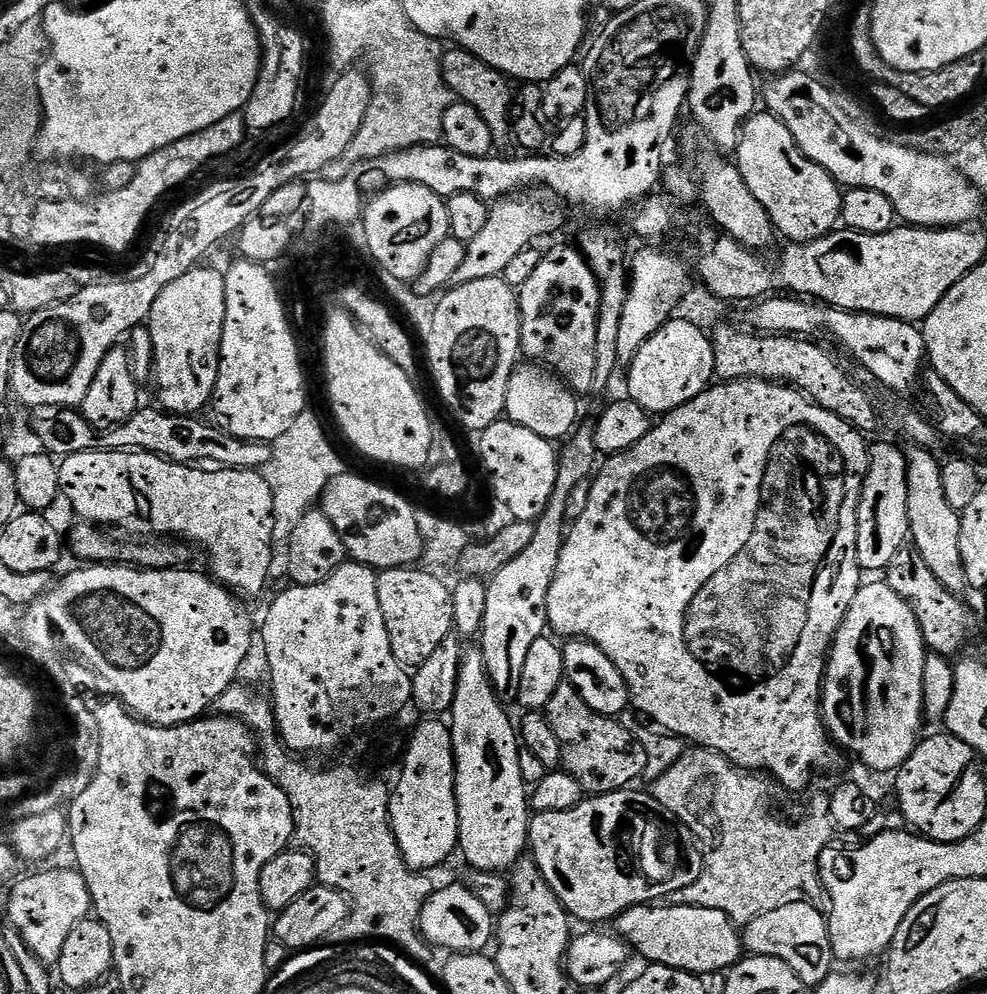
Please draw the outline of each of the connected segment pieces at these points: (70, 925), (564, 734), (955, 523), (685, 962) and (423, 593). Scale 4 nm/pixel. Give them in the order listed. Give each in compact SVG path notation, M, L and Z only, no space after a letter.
M52 868L49 872L36 872L25 880L17 879L8 896L8 920L17 928L13 929L34 955L49 966L59 965L62 946L66 946L70 930L74 930L78 922L89 919L93 911L86 882L79 871L69 868Z
M565 682L554 690L546 715L550 726L554 726L558 743L562 745L563 771L569 772L584 787L585 793L601 796L607 792L623 792L644 776L646 750L635 731L620 724L624 722L619 719L590 710L574 686Z
M905 447L903 454L908 463L908 530L914 551L922 554L926 566L930 566L934 578L938 578L942 586L951 592L963 593L968 588L968 579L962 564L960 513L946 502L946 493L942 490L941 461L936 461L927 448L908 447L912 448Z
M683 902L639 904L617 916L614 927L615 935L635 955L637 952L644 962L670 966L674 970L691 972L701 978L707 977L707 972L723 973L742 959L741 933L737 925L726 914L722 914L722 910L699 908L697 904Z
M420 566L385 568L376 581L378 606L382 606L382 618L386 618L386 634L390 634L390 650L394 650L394 658L401 666L418 669L438 646L442 646L446 637L453 635L452 588Z

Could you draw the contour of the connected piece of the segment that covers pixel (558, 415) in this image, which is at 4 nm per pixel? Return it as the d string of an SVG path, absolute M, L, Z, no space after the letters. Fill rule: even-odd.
M524 362L514 369L510 386L506 386L504 411L507 419L518 426L526 426L526 430L534 430L534 434L542 434L542 438L560 442L577 427L576 396L577 393L573 389L547 368Z

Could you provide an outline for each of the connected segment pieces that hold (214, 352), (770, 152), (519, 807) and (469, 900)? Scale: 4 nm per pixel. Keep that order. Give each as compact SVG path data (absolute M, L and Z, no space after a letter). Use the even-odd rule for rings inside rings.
M197 266L182 278L170 282L162 294L152 303L146 326L152 339L152 363L154 365L154 384L160 387L156 396L159 407L176 416L200 414L212 402L212 395L218 382L218 366L220 365L220 347L222 346L222 330L226 322L226 282L224 272L216 268Z
M753 114L748 117L740 129L740 138L734 149L734 163L739 168L742 178L746 178L746 186L750 186L750 194L766 206L770 218L774 222L777 233L785 236L785 241L794 244L809 244L827 236L841 223L840 207L844 205L841 185L836 183L835 178L822 166L818 166L794 142L794 134L786 130L786 126L777 116L771 114Z
M472 646L469 652L467 649L460 658L458 686L450 713L452 749L456 755L456 805L460 819L458 852L464 855L465 865L469 869L501 874L515 868L525 855L530 819L530 792L522 778L520 765L522 745L518 739L517 725L508 717L508 711L496 697L479 647Z
M463 883L448 884L445 888L437 887L422 906L419 923L419 935L429 945L445 948L448 954L466 952L483 953L484 948L494 940L494 915L470 892Z

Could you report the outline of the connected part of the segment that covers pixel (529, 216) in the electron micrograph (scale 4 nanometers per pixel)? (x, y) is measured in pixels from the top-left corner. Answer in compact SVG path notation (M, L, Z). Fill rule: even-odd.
M538 187L527 189L526 194L517 194L511 198L495 201L488 209L486 226L482 226L482 231L474 234L474 238L467 241L466 247L468 253L466 254L466 258L462 258L462 266L458 266L458 274L454 274L452 284L478 282L478 278L503 277L506 266L510 266L510 262L514 258L518 258L518 254L529 251L535 245L532 243L539 236L552 236L563 226L564 211L566 211L566 208L559 196L556 196L548 189Z

